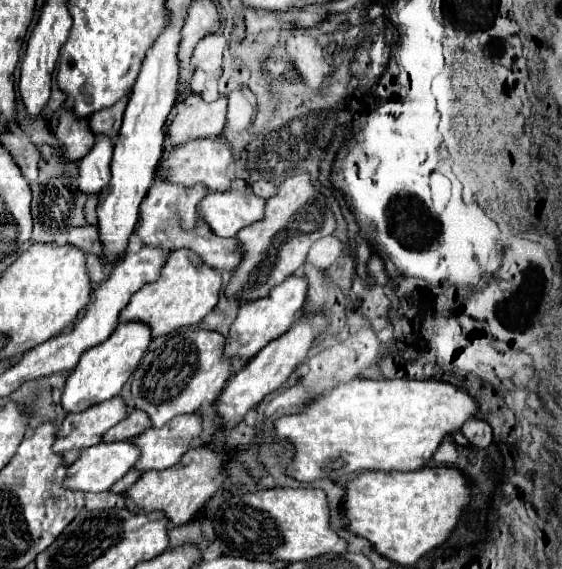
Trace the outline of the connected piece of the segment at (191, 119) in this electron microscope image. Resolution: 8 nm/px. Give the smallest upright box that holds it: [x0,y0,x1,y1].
[167,95,227,147]

